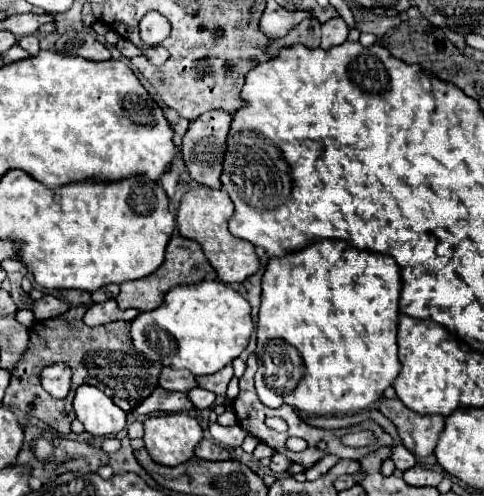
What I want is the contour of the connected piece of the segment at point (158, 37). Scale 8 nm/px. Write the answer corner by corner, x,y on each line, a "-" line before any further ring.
150,11
140,21
139,32
142,41
148,46
158,46
170,34
170,24
162,14

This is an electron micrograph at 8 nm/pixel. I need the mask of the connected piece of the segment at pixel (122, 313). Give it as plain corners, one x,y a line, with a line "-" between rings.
106,300
100,304
92,304
84,316
84,322
90,326
102,326
108,322
116,322
116,320
134,320
140,312
138,310
120,310
116,300

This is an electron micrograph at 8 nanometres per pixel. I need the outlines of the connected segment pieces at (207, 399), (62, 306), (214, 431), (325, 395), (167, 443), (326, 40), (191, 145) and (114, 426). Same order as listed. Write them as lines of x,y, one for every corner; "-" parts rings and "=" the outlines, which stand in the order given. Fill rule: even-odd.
196,387
192,389
192,392
188,392
190,400
194,402
196,408
210,408
214,402
216,402
216,394
214,392
208,392
208,390
=
46,294
44,298
36,300
36,304
34,304
34,316
36,316
36,320
48,320
48,318
64,314
66,310
68,310
66,302
56,298
56,296
52,296
52,294
=
218,422
210,424
210,434
216,442
220,442
226,448
236,448
242,446
244,438
246,438
246,430
242,426
232,426
232,428
224,428
=
318,240
298,252
290,252
282,258
270,258
266,272
262,276
262,306
258,314
258,372
256,372
256,392
260,400
270,406
278,408
282,404
288,404
300,412
312,414
312,416
334,416
334,414
346,414
346,412
358,412
366,406
374,404
382,392
394,382
394,378
400,372
400,360
398,360
398,346
396,346
396,328
398,328
398,298
400,298
400,268
394,262
392,256
358,250
350,246
344,240
=
188,414
150,416
144,420
144,444
158,464
178,466
190,460
200,440
202,428
=
332,18
322,24
322,48
324,50
346,42
346,36
348,36
348,24
342,18
=
210,110
210,112
202,114
198,120
194,120
182,138
184,164
190,172
190,176
202,186
208,186
208,188
222,186
218,176
222,172
222,160
224,160
224,152
226,152
226,136
230,130
230,120
232,120
232,114
=
84,384
74,396
76,418
94,436
114,436
126,428
126,414
98,388

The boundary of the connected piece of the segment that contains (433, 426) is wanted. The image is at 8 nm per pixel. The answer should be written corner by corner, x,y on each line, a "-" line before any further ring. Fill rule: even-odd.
384,398
378,410
396,424
402,444
414,456
430,456
434,452
434,446
444,430
444,416
418,414
406,408
398,398

